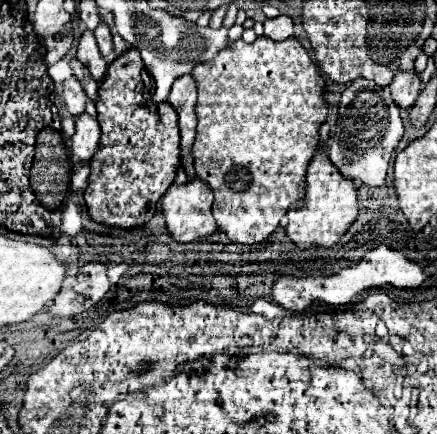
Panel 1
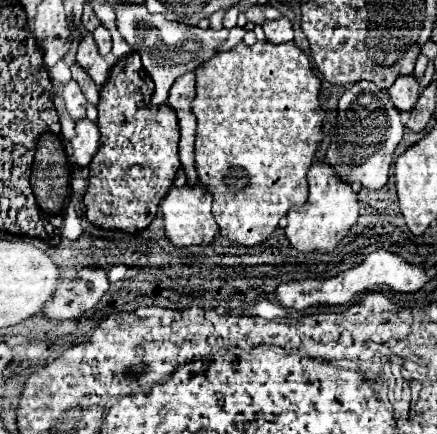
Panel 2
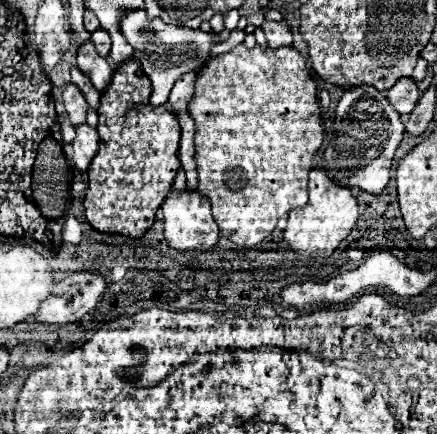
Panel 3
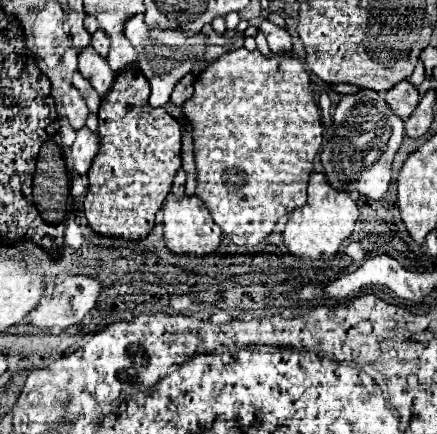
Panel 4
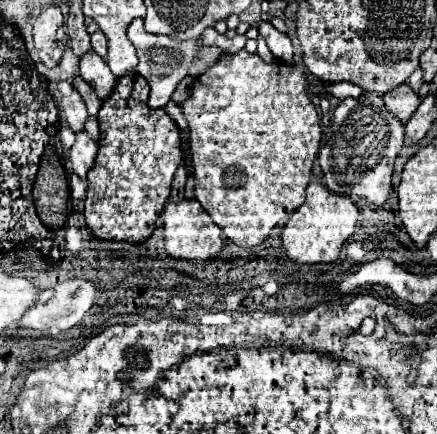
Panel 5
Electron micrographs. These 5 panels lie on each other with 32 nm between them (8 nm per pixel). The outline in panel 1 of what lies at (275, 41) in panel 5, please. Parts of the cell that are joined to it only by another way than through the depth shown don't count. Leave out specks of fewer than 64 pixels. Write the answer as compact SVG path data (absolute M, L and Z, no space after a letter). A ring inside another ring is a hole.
M276 16L276 18L268 18L264 22L264 34L268 34L268 38L272 40L286 40L288 36L294 34L294 22L290 16Z

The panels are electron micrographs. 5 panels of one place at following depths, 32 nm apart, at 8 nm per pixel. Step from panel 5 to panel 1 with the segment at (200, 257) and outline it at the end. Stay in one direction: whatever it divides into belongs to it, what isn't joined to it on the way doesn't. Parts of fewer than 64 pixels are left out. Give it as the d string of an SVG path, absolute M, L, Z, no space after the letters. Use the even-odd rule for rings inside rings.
M194 176L192 180L188 180L184 184L174 182L166 190L166 194L162 196L162 212L166 216L166 228L174 236L176 242L192 242L192 240L208 236L216 230L216 222L210 212L212 200L214 200L212 188L204 180L200 180L198 176Z

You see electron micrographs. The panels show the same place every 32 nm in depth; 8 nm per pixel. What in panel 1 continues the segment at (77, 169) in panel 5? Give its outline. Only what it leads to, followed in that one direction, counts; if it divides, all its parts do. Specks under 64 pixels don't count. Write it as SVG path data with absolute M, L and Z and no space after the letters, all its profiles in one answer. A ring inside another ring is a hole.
M86 112L76 116L76 132L70 138L72 140L72 146L70 146L72 154L76 154L82 162L88 162L98 148L100 134L102 134L102 130L100 130L100 124L94 116L90 116Z

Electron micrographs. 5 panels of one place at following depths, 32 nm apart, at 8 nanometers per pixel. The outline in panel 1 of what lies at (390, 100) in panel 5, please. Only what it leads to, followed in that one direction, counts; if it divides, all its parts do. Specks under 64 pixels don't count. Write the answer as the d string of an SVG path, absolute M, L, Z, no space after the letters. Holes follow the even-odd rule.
M398 70L394 74L394 80L390 84L390 92L392 92L392 100L400 106L400 108L410 108L418 94L420 94L420 76L416 70Z

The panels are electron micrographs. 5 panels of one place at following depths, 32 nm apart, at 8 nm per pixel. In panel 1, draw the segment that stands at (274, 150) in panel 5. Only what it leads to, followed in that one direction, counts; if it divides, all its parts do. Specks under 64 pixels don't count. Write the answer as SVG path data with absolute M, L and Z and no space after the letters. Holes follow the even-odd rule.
M258 36L252 44L240 38L214 60L196 64L190 74L198 84L198 128L192 146L194 170L214 190L214 220L230 242L264 242L278 228L284 212L304 198L304 176L318 146L318 128L330 112L324 76L296 36L282 42Z

